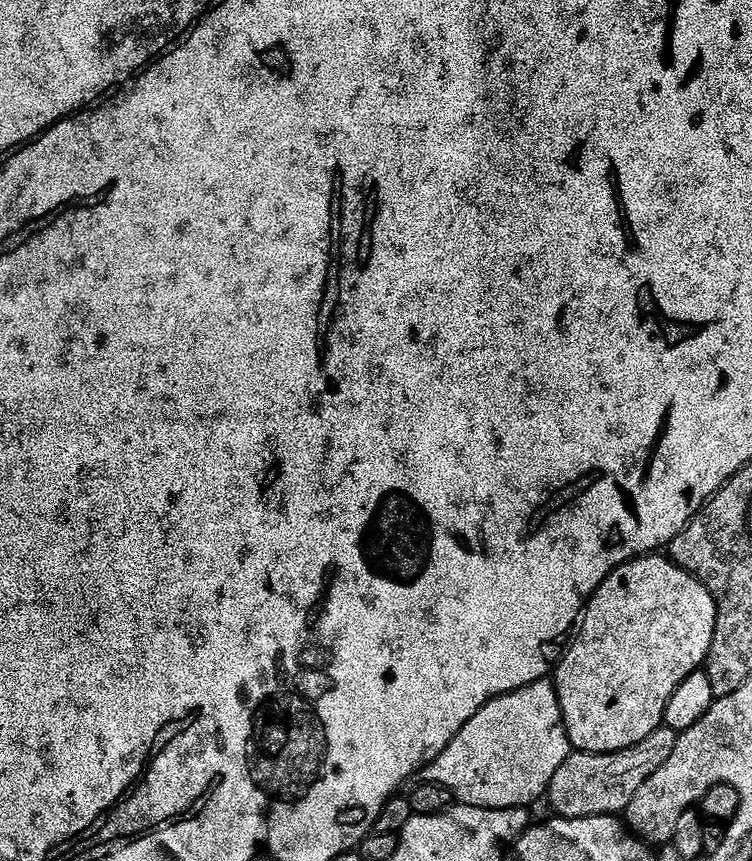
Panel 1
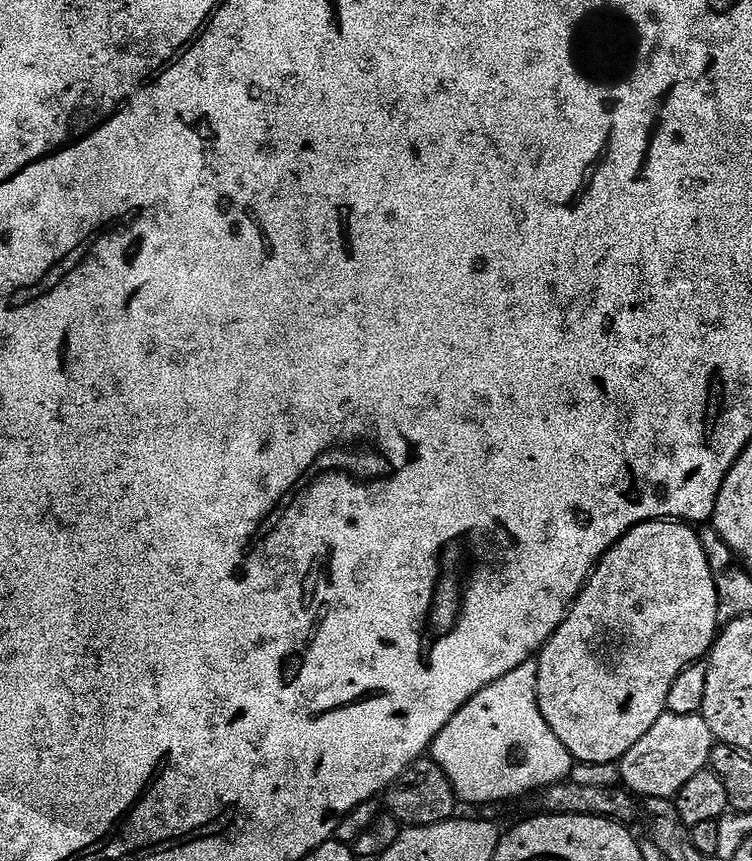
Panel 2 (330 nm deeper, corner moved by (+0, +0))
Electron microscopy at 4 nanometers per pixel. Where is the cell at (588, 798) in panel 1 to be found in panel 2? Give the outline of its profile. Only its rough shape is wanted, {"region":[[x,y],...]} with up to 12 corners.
{"region":[[665,711],[618,762],[640,798],[675,798],[709,767],[703,716]]}

